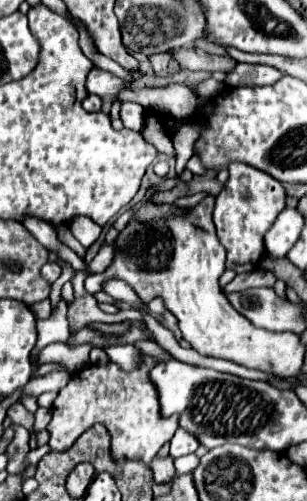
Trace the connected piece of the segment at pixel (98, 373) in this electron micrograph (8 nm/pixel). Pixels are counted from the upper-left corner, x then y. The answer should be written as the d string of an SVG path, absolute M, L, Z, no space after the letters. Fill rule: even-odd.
M114 363L106 367L90 365L76 371L52 405L52 421L46 427L50 433L50 451L70 449L74 441L96 423L102 423L108 429L112 437L112 457L116 461L134 459L146 465L158 455L162 445L166 445L178 429L176 417L160 417L158 393L154 385L150 385L150 379L146 379L146 365L132 373L120 371Z

